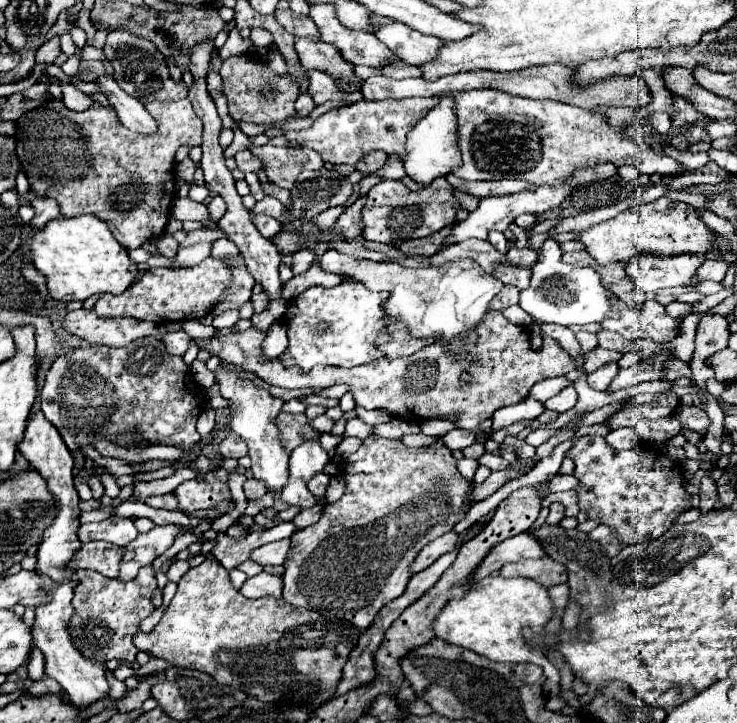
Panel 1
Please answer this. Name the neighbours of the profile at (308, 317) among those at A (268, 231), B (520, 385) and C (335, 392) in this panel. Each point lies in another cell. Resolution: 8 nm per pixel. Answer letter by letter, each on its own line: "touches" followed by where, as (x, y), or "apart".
A: apart
B: touches (325, 365)
C: apart

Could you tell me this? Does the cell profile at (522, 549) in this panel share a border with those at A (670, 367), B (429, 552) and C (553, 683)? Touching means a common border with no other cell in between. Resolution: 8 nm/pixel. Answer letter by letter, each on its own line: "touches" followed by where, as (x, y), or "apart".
A: apart
B: apart
C: touches (479, 579)

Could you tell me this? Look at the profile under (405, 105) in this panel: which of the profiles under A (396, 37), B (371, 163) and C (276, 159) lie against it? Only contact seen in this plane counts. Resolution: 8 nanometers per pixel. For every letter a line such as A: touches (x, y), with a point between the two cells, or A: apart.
A: apart
B: touches (371, 152)
C: touches (315, 151)

